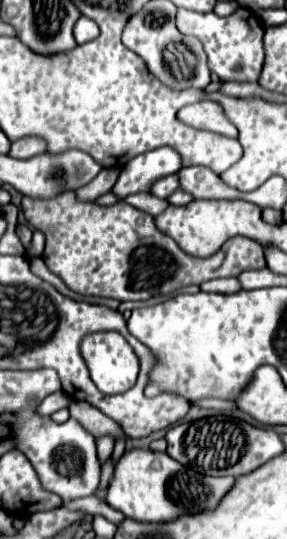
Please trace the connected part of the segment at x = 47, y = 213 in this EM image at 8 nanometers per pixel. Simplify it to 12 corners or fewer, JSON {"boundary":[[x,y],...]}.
{"boundary":[[24,195],[52,273],[80,295],[146,301],[264,269],[228,239],[184,253],[154,217]]}

